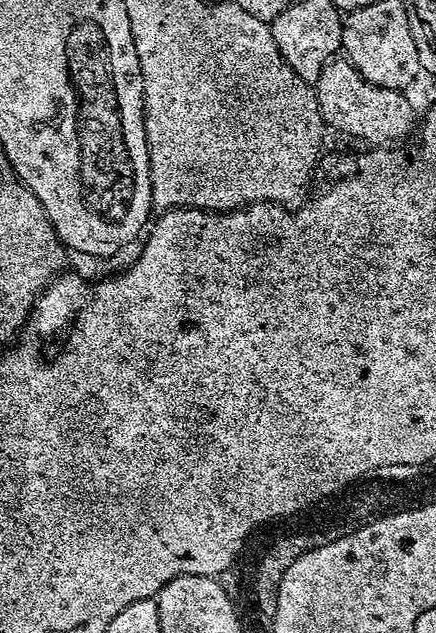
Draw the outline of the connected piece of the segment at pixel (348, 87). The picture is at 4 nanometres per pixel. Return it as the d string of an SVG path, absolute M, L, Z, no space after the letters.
M337 60L327 66L323 78L317 83L317 93L324 123L330 129L332 126L333 129L340 130L341 133L348 134L349 137L356 138L359 142L368 142L366 144L368 147L391 148L396 144L403 144L399 142L405 141L410 136L414 126L416 129L417 114L415 118L415 110L411 107L406 93L397 90L382 90L379 86L369 84L369 80L365 80L361 72L357 72L357 68L353 68L346 60Z

